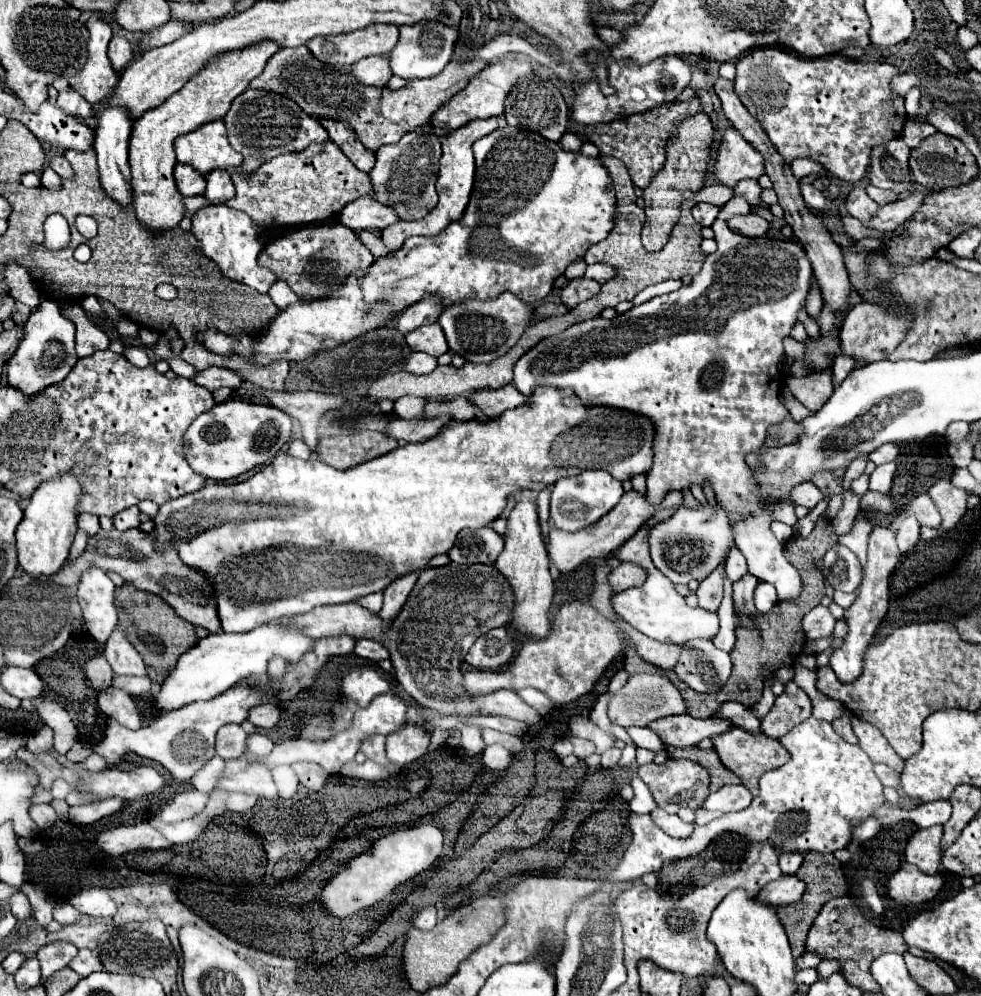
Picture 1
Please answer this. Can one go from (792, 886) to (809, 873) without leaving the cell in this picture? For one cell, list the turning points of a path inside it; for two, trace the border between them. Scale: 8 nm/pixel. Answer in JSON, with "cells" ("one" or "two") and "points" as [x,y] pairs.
{"cells":"two","points":[[777,908],[790,903],[798,902],[802,898],[802,895],[804,895],[807,885],[796,874]]}

